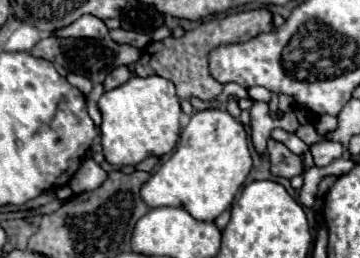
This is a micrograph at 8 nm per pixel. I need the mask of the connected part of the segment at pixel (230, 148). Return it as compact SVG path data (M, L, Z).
M205 109L191 115L191 121L181 131L181 139L169 159L151 175L151 179L141 187L141 199L149 207L183 207L199 221L215 221L225 209L231 207L235 193L245 183L251 171L251 153L247 147L247 133L243 125L223 109Z

